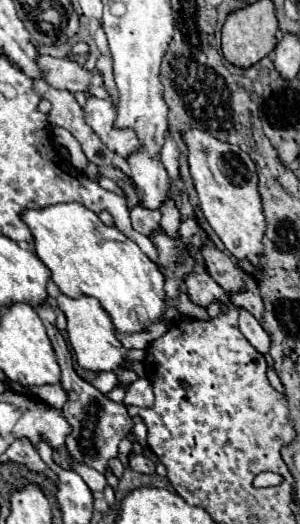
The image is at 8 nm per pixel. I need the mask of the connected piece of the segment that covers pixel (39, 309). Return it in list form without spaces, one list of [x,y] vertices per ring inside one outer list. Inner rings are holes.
[[[42,302],[38,304],[36,308],[36,314],[40,316],[42,324],[46,326],[46,332],[48,332],[48,338],[52,342],[52,348],[54,348],[54,354],[56,354],[56,360],[60,364],[60,370],[62,370],[62,386],[64,390],[68,392],[68,402],[64,404],[62,408],[62,414],[64,418],[68,420],[68,424],[72,426],[72,432],[68,434],[66,438],[66,450],[70,452],[70,456],[78,462],[84,462],[88,464],[90,468],[98,470],[98,472],[106,472],[108,470],[108,460],[114,458],[118,454],[118,442],[122,438],[126,438],[132,430],[132,418],[126,410],[126,406],[122,404],[116,404],[112,400],[108,400],[102,392],[98,392],[90,382],[82,380],[74,368],[72,368],[72,354],[70,350],[66,348],[66,342],[62,338],[62,334],[56,330],[56,314],[52,310],[52,306],[48,302]]]

